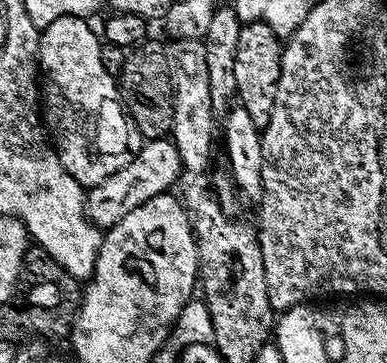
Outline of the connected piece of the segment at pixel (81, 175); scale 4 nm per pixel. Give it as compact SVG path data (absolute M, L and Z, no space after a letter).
M61 17L41 30L38 43L38 64L42 76L42 121L54 146L60 163L84 187L104 183L108 175L116 175L120 167L128 167L142 150L144 139L139 135L133 119L126 114L119 100L116 78L104 71L100 63L103 42L90 30L91 22L85 17Z

